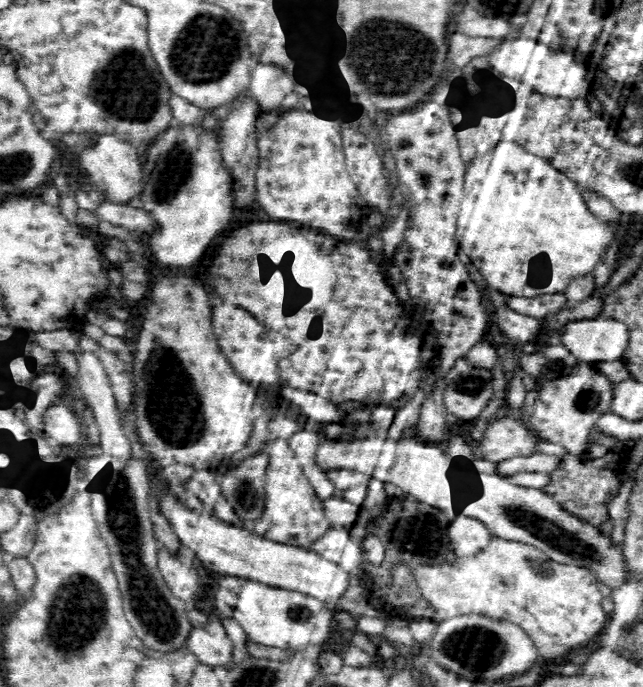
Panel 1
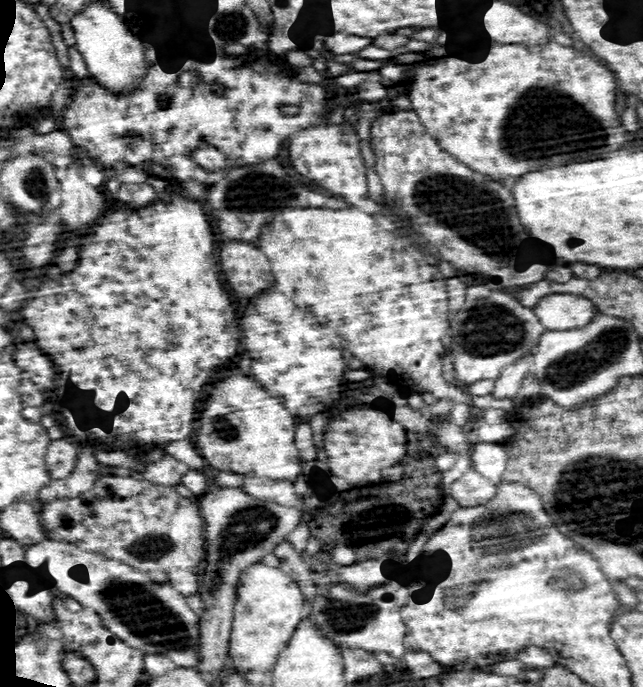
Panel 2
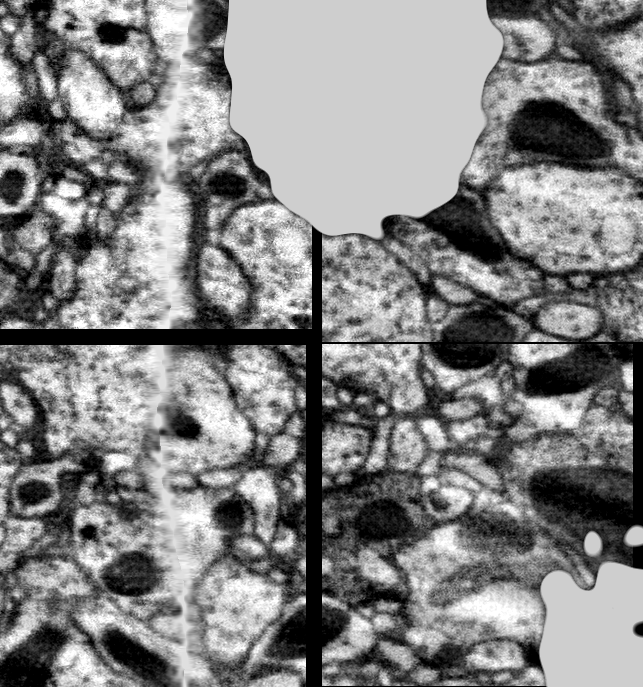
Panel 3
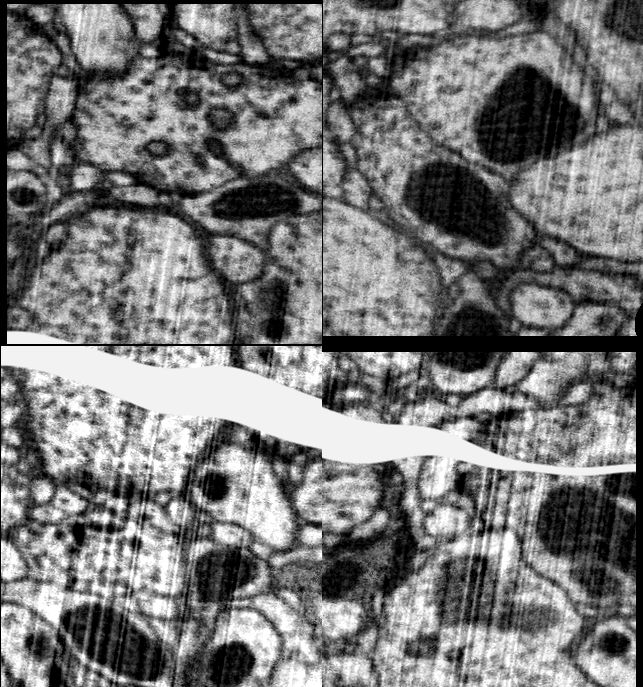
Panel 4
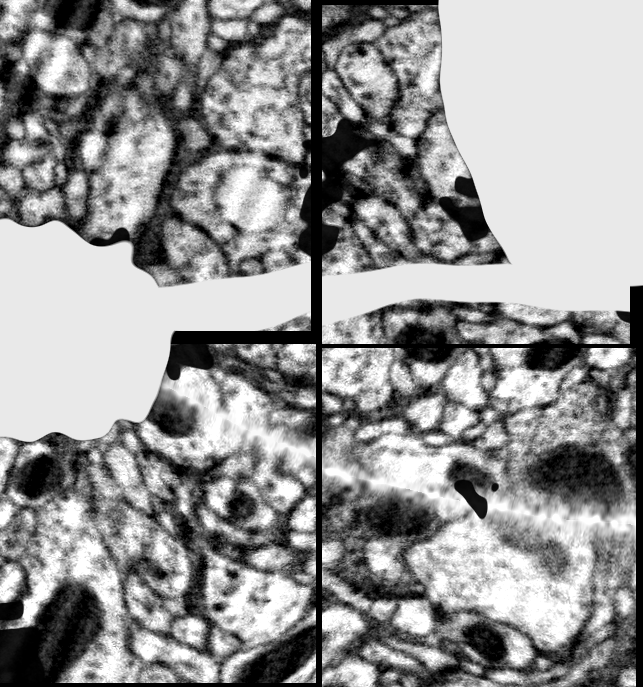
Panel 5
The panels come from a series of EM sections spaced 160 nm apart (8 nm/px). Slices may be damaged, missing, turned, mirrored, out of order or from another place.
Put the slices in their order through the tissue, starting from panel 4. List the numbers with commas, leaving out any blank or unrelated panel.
4, 2, 3, 5, 1

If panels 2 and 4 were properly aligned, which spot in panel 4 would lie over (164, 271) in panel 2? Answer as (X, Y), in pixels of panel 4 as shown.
(158, 272)

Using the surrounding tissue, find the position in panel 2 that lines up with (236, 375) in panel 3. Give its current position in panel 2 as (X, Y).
(267, 366)

